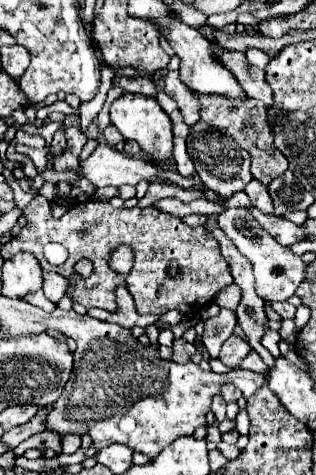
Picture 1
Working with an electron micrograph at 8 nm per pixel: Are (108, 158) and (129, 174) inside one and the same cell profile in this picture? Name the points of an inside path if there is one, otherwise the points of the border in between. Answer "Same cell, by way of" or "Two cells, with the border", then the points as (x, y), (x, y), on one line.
Same cell, by way of (120, 167)

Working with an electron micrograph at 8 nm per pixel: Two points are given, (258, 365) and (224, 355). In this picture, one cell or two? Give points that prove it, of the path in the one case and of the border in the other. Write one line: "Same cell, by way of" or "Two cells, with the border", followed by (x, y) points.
Two cells, with the border (240, 367), (241, 362), (243, 362), (243, 360), (247, 357), (247, 354), (249, 354), (249, 352), (252, 350)

